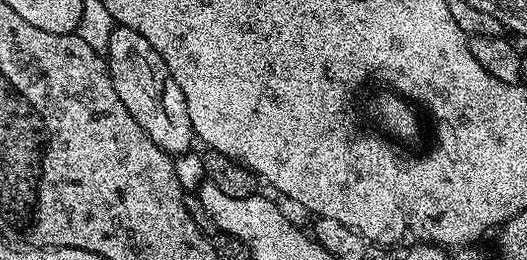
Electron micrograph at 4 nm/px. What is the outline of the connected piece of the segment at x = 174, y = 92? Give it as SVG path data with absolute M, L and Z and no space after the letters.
M116 25L110 33L106 62L114 89L118 97L122 97L122 105L126 105L130 117L142 125L146 137L173 157L193 150L194 136L190 113L186 113L186 97L182 97L182 89L178 89L158 49L154 49L154 45L150 45L142 33Z

